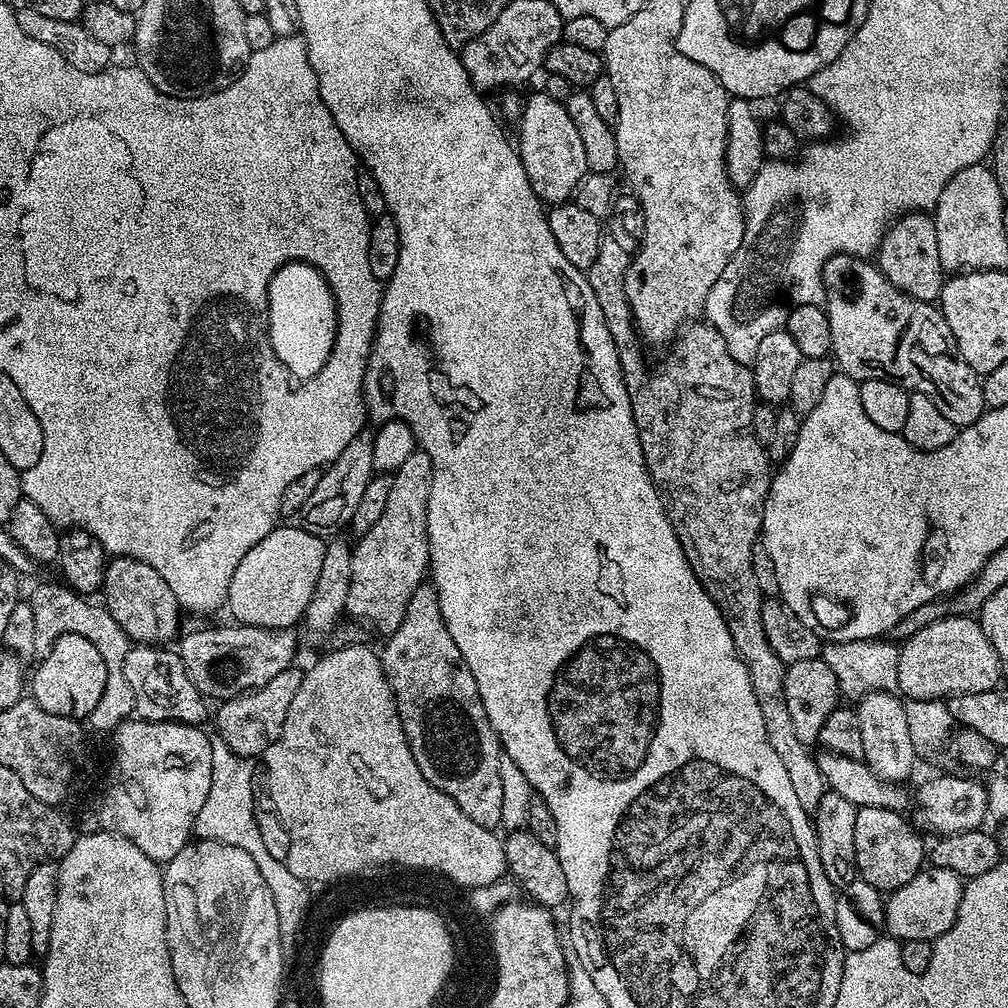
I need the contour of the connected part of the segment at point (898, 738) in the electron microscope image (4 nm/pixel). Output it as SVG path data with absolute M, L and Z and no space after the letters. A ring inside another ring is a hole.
M871 692L855 705L862 733L863 761L883 780L907 781L906 778L911 774L918 759L918 753L910 740L904 706L905 701L899 695L890 692Z

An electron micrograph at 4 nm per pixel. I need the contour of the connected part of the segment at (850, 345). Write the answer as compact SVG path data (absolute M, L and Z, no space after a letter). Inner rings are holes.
M831 256L824 264L824 295L830 318L831 355L843 375L857 382L870 378L886 378L902 386L909 394L926 394L954 422L957 429L968 428L978 422L986 410L981 377L962 358L946 326L946 318L935 303L915 300L894 287L871 259L858 256Z

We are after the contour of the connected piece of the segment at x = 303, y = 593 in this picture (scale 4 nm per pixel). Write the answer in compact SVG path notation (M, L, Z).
M279 525L269 529L266 537L246 552L246 557L238 564L231 575L230 586L227 587L226 608L229 608L235 623L243 627L255 628L290 628L295 627L302 619L310 595L318 582L319 571L325 557L326 542L303 527Z

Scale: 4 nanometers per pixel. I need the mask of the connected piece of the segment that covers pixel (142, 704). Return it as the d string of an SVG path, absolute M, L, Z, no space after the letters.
M136 644L129 647L124 673L126 682L130 682L130 690L134 690L135 715L141 720L154 722L203 725L203 720L210 716L207 708L209 705L194 686L194 682L190 682L186 666L180 661L179 651L172 649L171 652L170 649L168 646L154 644Z

